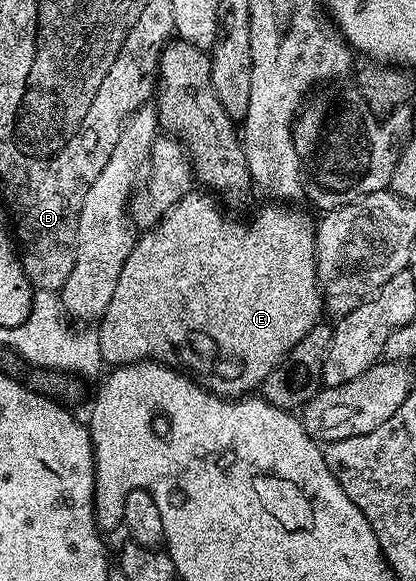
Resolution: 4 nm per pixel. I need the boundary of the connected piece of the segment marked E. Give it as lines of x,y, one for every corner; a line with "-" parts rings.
190,192
187,196
183,196
183,200
179,200
179,204
175,204
175,208
171,208
168,214
157,223
156,226
148,229
145,234
136,239
133,243
133,251
131,256
127,256
127,264
123,264
123,272
119,274
119,285
115,287
115,296
111,300
111,304
107,304
107,312
99,320
99,325
96,327
97,335
99,336
99,348
101,349
102,363
108,364
110,367
129,366
132,362
163,362
166,364
176,363
176,358
197,358
197,374
195,373
195,381
205,390
210,390
213,394
217,394
220,398
228,398
230,400
240,400
246,396
252,395
254,392
260,391
264,387
267,376
271,376
271,372
276,366
280,366
284,362
286,356
295,348
295,344
299,344
299,340
303,340
303,336
307,336
307,332
311,332
313,326
318,325
322,321
323,315
323,295
321,293
321,284
317,280
317,232
315,229
314,219
309,219
307,215
297,208
290,208
285,204
269,204
273,206
265,206
250,222
236,222
233,218
228,218
219,205
218,199
209,192

